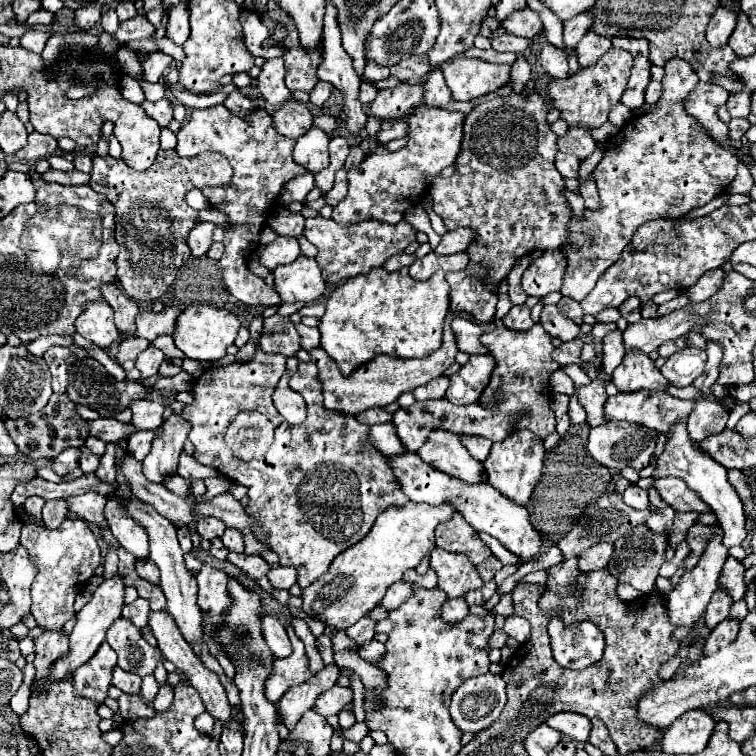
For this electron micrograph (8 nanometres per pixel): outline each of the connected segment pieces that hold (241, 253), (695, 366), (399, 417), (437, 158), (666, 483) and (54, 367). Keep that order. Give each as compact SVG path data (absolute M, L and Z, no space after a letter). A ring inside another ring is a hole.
M224 104L206 108L206 110L192 110L188 120L182 124L182 128L176 132L178 144L176 152L180 156L198 156L200 152L212 150L220 152L228 158L234 174L228 186L208 186L202 188L204 196L208 198L210 206L220 210L232 220L232 226L224 232L224 256L220 258L224 284L228 292L248 306L272 306L280 304L280 296L276 290L270 290L262 278L254 276L248 266L246 258L252 254L252 250L258 244L260 226L266 224L270 216L270 202L274 202L284 184L292 180L298 174L304 174L306 170L298 166L292 160L292 148L296 140L280 136L270 122L270 114L266 110L256 110L248 116L248 120L242 120L234 116Z
M686 348L666 360L666 364L660 368L662 376L676 388L690 386L694 378L702 374L702 366L706 364L706 354L696 348Z
M446 398L414 402L408 408L398 408L392 416L392 424L396 426L396 434L406 452L418 452L418 448L422 448L422 444L428 440L430 430L434 430L434 428L456 432L458 436L462 436L462 434L464 436L482 436L482 438L490 438L492 442L502 442L510 428L508 416L502 416L500 412L490 412L478 404L456 406L456 404L450 404Z
M418 104L418 108L414 108L414 112L410 114L410 118L406 118L408 122L408 142L404 148L396 150L396 152L390 152L386 146L378 146L368 158L362 160L362 164L354 166L352 170L358 170L358 172L348 172L348 194L342 202L338 202L334 208L332 208L332 218L346 226L346 224L358 224L362 220L382 220L382 222L388 222L388 224L398 224L404 220L404 214L408 208L412 208L416 202L418 196L422 196L430 182L434 180L434 176L454 164L458 152L460 152L460 142L462 142L462 122L464 122L464 114L460 112L446 112L446 110L440 110L440 108L424 108Z
M676 476L670 478L658 478L652 482L654 488L658 490L660 498L674 508L676 512L686 512L686 510L696 510L696 512L708 512L710 506L706 506L694 490L688 488L684 480L678 480Z
M52 346L46 354L44 360L48 364L48 370L52 374L52 390L62 394L66 392L68 386L68 366L88 358L88 350L78 348L78 346L60 347Z

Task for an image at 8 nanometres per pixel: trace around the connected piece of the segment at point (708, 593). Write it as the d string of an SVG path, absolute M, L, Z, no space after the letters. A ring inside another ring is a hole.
M714 532L708 542L706 542L706 550L702 552L700 556L700 562L698 566L688 572L688 574L682 574L680 582L676 584L676 588L668 594L666 602L668 602L668 614L670 614L670 622L674 626L686 626L686 628L694 628L698 624L698 620L702 618L714 590L718 588L718 576L720 576L720 570L722 570L722 564L726 562L728 558L728 550L722 542L722 532Z

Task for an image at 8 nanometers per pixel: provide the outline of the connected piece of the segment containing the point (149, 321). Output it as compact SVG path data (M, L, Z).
M166 306L164 312L156 314L156 312L140 312L136 316L136 334L138 338L146 338L146 340L156 340L160 334L172 334L174 326L176 326L176 318L178 318L180 310L174 306Z

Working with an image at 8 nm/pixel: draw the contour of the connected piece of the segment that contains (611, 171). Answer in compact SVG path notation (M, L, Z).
M670 58L664 70L664 92L656 108L622 126L594 170L600 194L598 210L584 210L582 218L574 216L568 224L570 234L560 248L568 260L562 294L576 302L582 302L602 272L618 260L638 226L656 218L680 218L708 204L736 176L736 154L718 146L700 122L682 108L682 100L698 84L696 72L682 58Z

